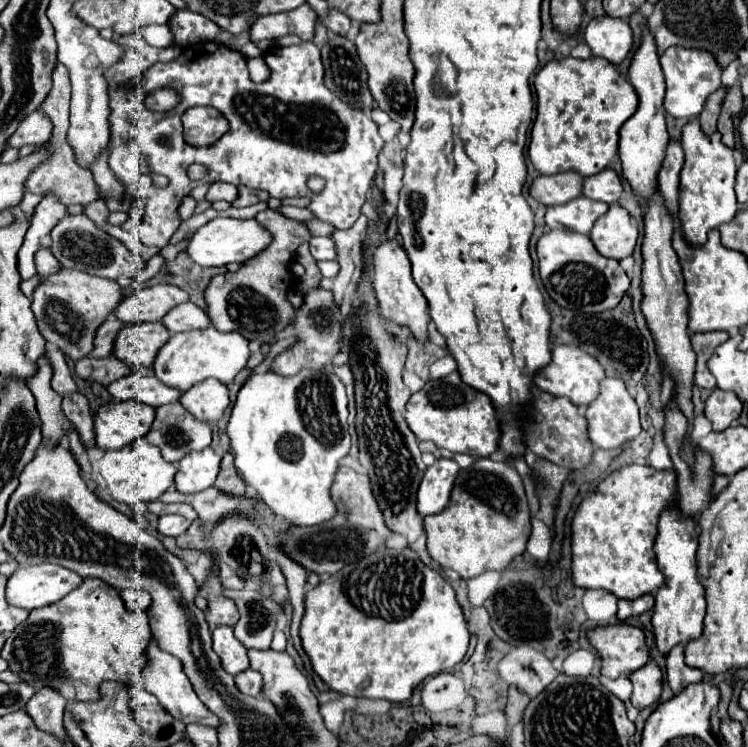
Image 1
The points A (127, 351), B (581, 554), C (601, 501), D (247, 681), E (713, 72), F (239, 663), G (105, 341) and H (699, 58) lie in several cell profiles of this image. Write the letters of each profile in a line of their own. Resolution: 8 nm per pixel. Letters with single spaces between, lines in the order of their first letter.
A
B C
D
E H
F
G

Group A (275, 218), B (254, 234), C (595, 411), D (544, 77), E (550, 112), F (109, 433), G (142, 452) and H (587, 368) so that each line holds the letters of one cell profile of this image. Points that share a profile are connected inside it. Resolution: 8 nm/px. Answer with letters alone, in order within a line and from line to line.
A
B
C
D E
F
G
H

